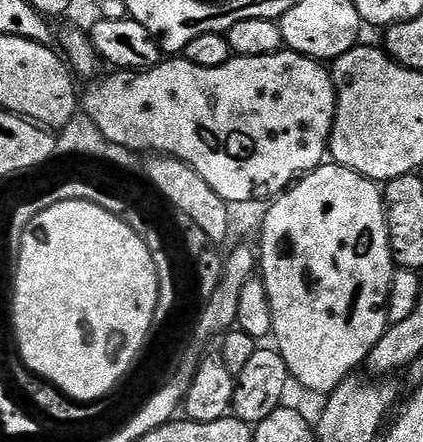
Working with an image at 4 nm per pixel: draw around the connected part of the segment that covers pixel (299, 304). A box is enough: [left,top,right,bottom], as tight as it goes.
[260,161,396,397]

